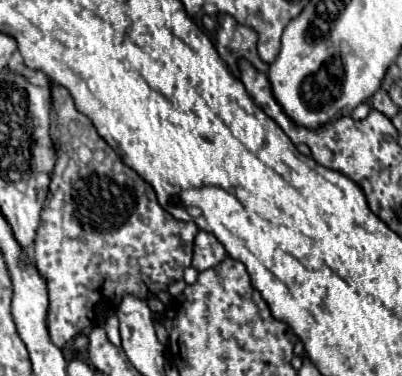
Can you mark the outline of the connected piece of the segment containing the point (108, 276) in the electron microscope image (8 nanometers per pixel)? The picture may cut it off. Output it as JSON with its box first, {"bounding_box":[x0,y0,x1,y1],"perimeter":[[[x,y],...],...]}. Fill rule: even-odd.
{"bounding_box":[35,82,199,350],"perimeter":[[[51,82],[51,138],[57,162],[51,172],[49,196],[43,204],[41,224],[37,228],[35,238],[35,266],[43,280],[47,280],[49,290],[49,310],[47,310],[47,328],[51,342],[61,350],[85,328],[95,324],[95,306],[101,304],[117,304],[125,292],[147,298],[149,294],[157,294],[167,290],[173,282],[183,278],[183,270],[191,266],[193,260],[193,242],[199,232],[195,222],[177,222],[169,212],[161,210],[153,188],[121,158],[113,152],[113,148],[97,134],[93,122],[85,118],[73,104],[71,94]],[[79,146],[87,146],[91,150],[91,160],[81,162],[77,150]],[[73,158],[79,164],[77,176],[67,180],[63,176],[67,168],[67,160]]]}

